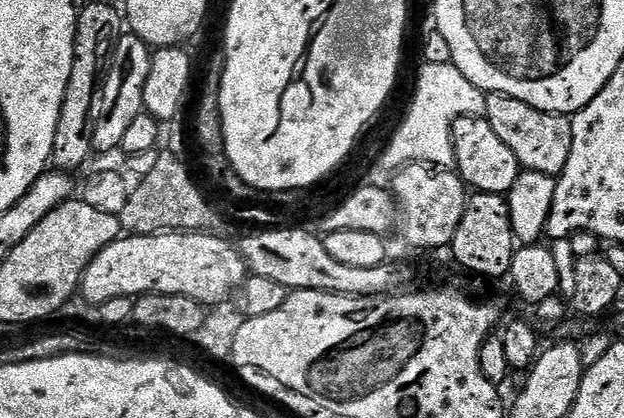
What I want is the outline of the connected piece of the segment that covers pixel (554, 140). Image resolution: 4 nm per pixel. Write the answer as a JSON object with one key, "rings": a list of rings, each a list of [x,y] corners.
{"rings":[[[497,92],[487,93],[484,102],[484,116],[494,126],[494,134],[514,150],[521,169],[541,172],[547,176],[559,177],[570,158],[572,145],[572,121],[567,116],[543,112],[518,98],[503,96]]]}

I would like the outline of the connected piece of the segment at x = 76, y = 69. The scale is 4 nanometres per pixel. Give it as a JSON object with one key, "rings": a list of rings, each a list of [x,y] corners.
{"rings":[[[88,4],[79,9],[76,17],[76,41],[74,42],[74,66],[70,70],[70,82],[62,98],[62,110],[58,118],[58,130],[54,130],[54,146],[51,163],[60,170],[80,168],[94,156],[94,126],[98,126],[98,114],[102,114],[102,94],[112,55],[120,37],[125,35],[126,20],[112,4]]]}

